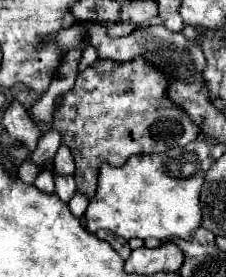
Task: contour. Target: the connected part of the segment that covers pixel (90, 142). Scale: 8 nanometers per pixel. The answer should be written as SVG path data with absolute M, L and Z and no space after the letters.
M136 58L132 62L114 62L114 60L96 60L90 68L78 74L76 84L72 90L64 92L60 98L60 106L54 108L54 116L50 122L36 122L40 132L58 130L60 142L70 148L74 162L76 162L76 192L84 194L88 200L94 200L96 186L98 186L98 172L104 162L110 166L124 166L126 160L134 154L162 154L174 146L186 146L188 142L200 138L198 128L194 128L192 120L178 108L178 106L164 106L164 92L168 86L168 78L152 68L150 62L144 58Z

